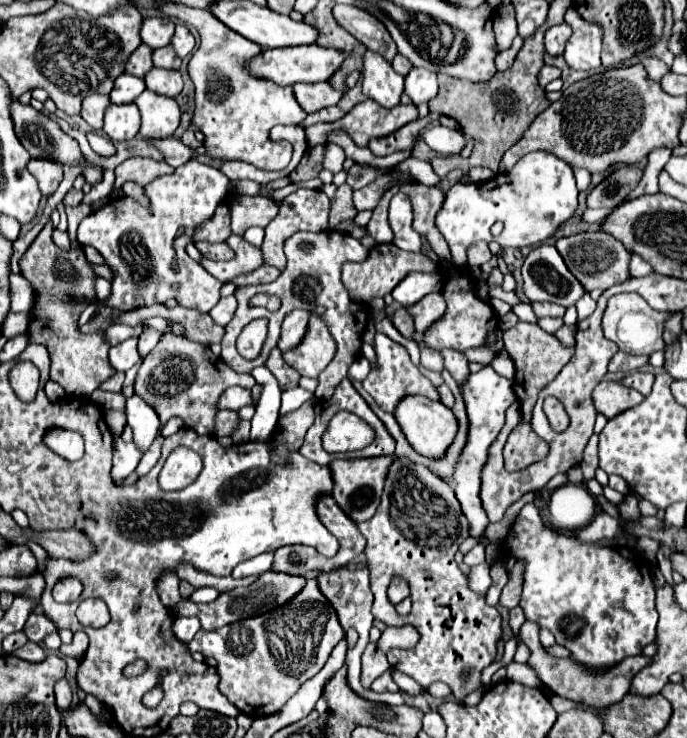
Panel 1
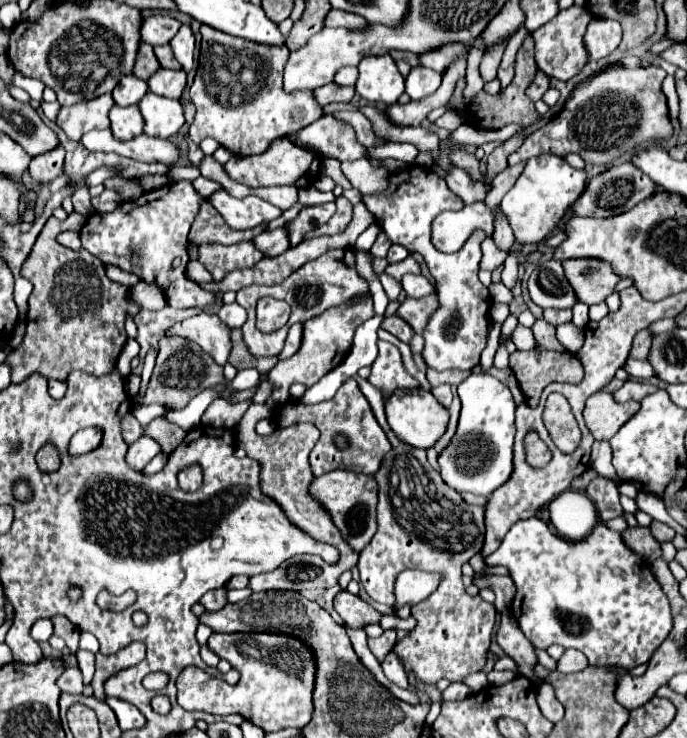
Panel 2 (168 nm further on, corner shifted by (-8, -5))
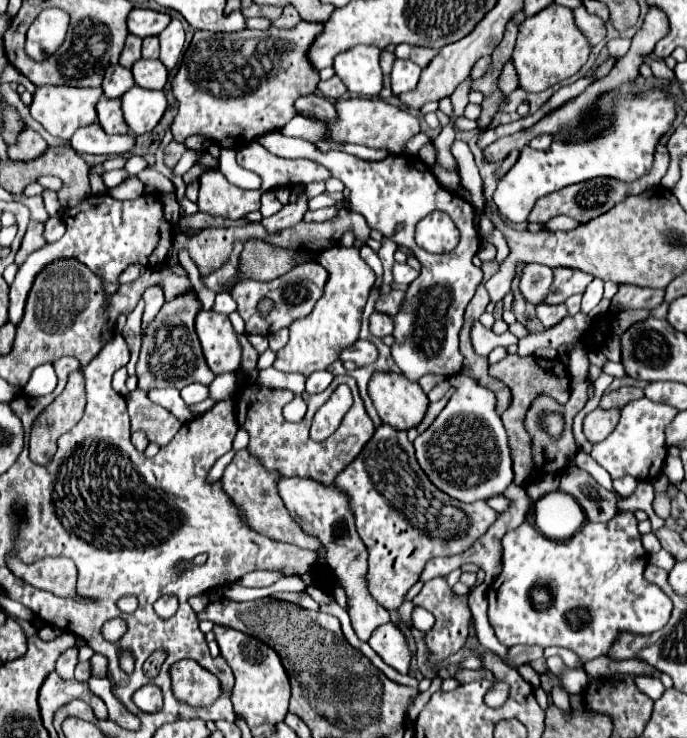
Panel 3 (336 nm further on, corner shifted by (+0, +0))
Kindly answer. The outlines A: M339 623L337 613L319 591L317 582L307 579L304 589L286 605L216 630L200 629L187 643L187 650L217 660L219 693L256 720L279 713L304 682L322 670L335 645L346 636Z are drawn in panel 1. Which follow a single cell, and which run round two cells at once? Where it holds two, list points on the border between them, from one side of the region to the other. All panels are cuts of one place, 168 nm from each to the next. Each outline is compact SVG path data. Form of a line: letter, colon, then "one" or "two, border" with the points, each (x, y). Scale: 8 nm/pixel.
A: one

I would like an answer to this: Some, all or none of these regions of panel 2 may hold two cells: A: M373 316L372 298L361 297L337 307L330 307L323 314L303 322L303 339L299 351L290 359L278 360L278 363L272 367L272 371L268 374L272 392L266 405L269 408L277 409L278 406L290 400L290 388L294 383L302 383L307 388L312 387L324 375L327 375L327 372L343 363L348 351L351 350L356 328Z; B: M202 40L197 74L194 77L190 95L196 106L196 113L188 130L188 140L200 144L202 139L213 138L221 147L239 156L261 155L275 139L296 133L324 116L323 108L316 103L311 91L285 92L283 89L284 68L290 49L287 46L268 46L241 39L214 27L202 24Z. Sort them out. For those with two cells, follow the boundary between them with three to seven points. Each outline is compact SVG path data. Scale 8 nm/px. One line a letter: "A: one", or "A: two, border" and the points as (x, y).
A: one
B: one

